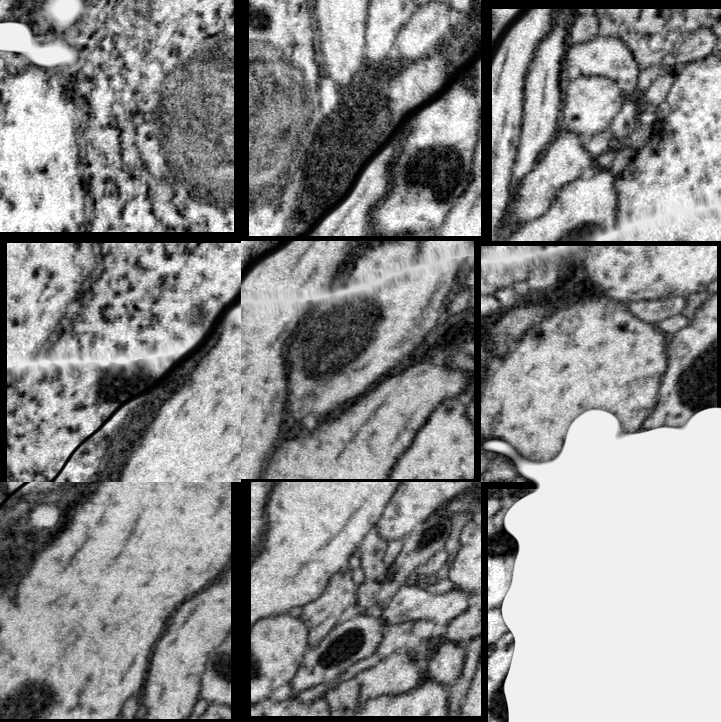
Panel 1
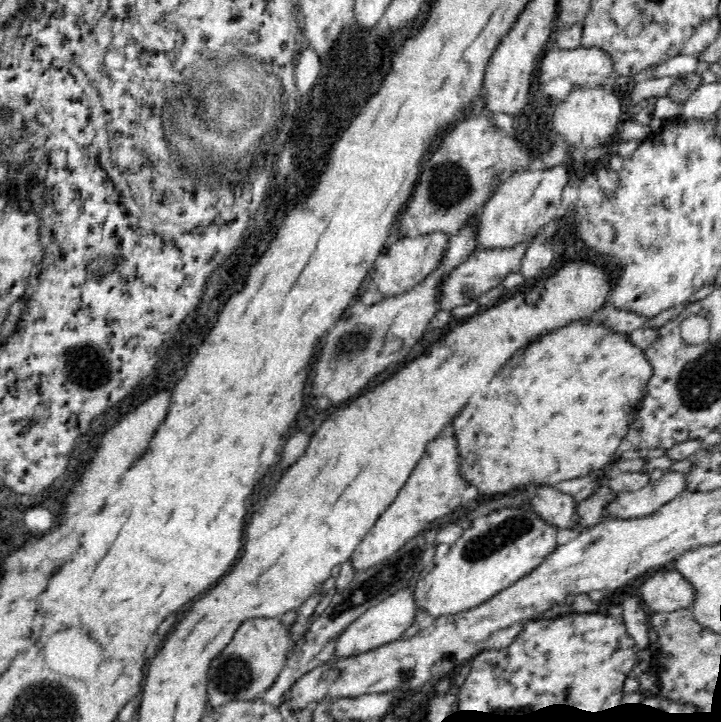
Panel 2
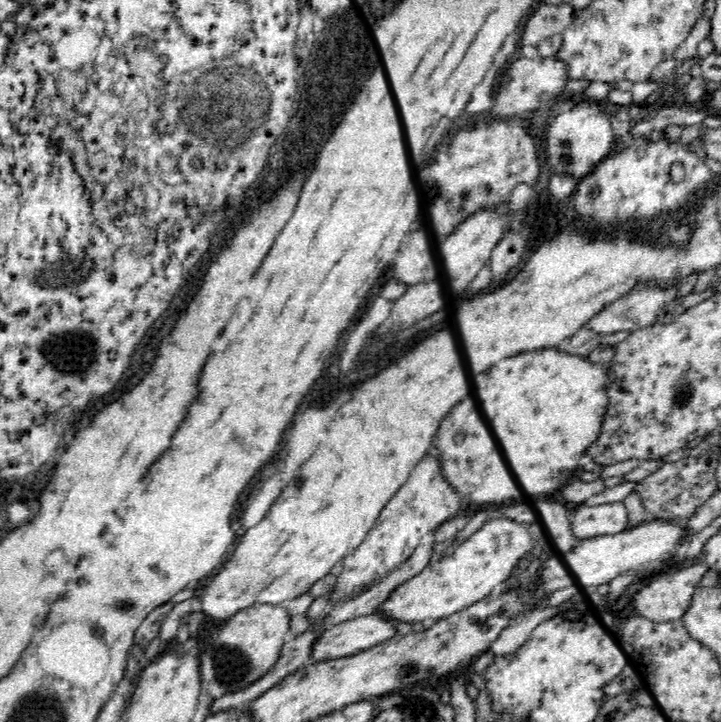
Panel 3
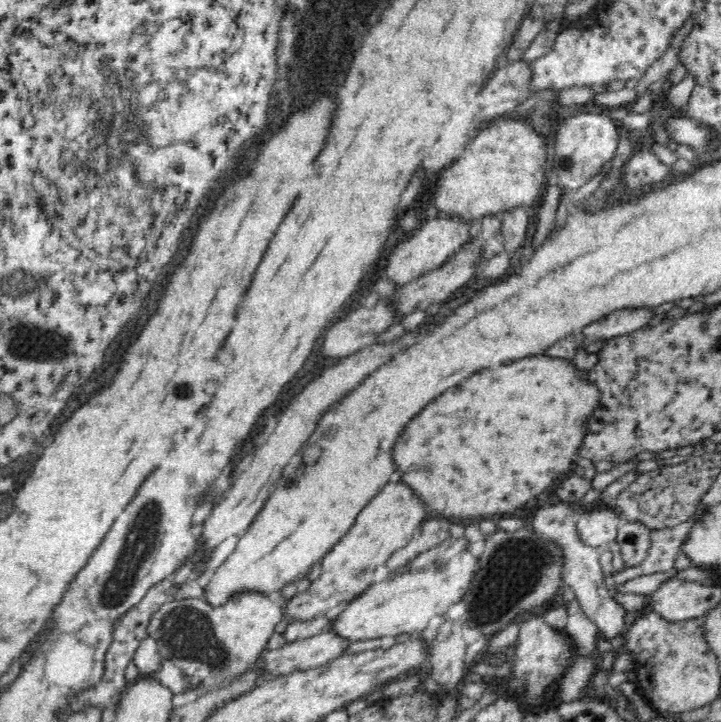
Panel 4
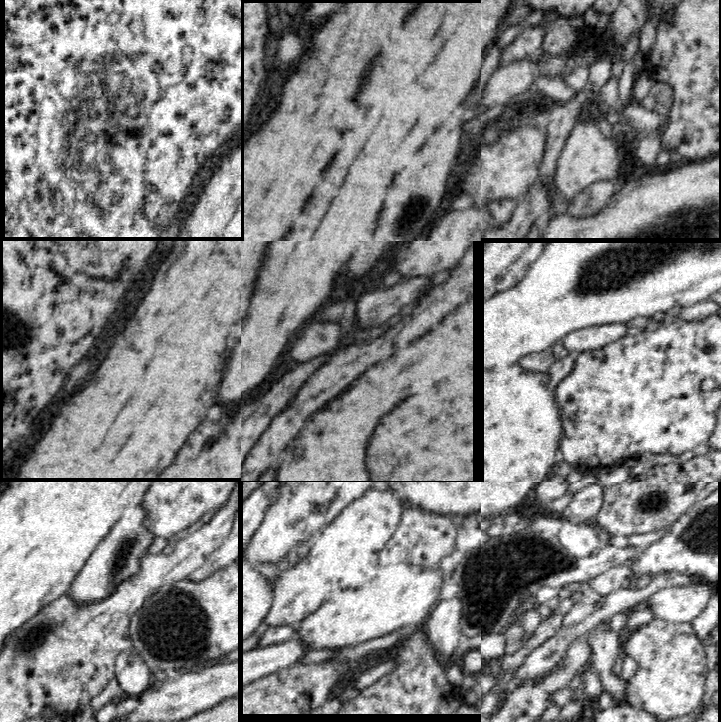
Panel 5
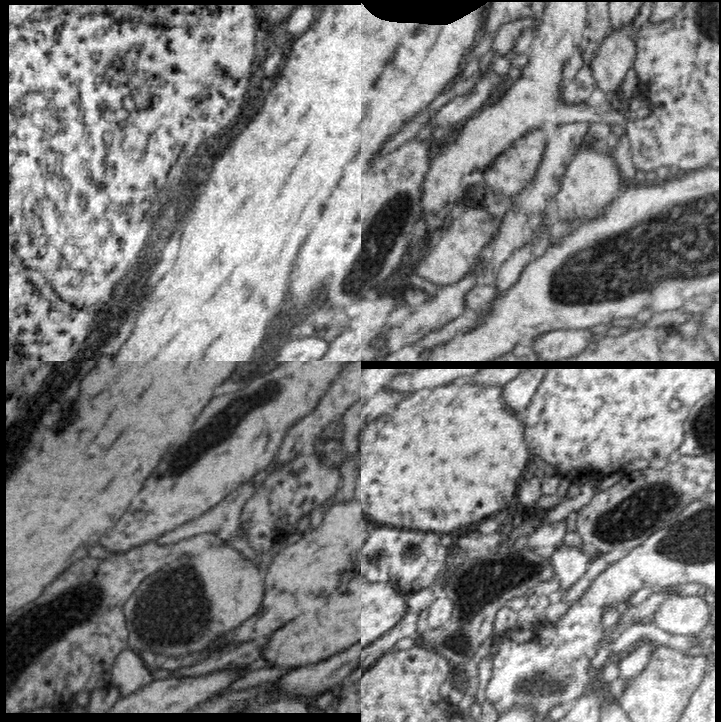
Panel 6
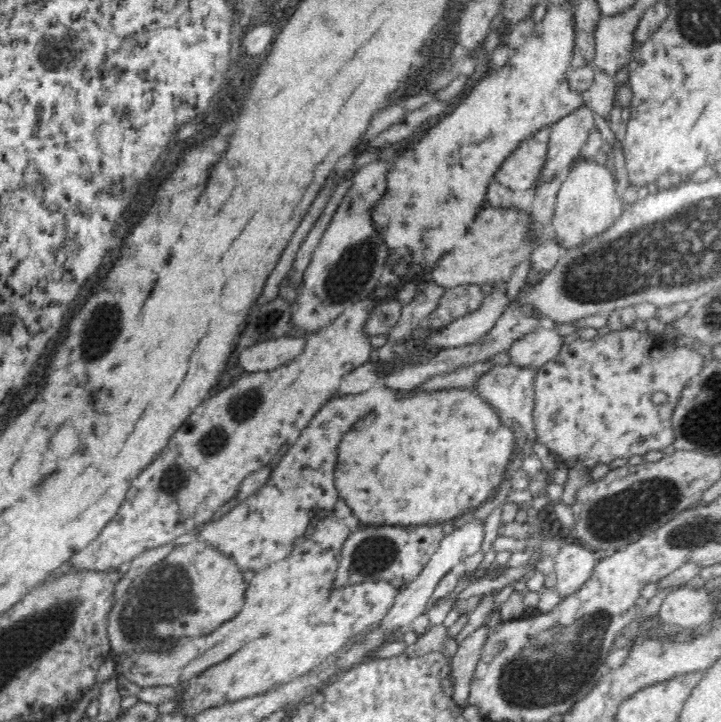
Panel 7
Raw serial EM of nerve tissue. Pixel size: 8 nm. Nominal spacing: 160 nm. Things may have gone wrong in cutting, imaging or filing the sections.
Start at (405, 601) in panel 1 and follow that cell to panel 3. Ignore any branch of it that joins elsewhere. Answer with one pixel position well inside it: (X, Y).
(344, 640)

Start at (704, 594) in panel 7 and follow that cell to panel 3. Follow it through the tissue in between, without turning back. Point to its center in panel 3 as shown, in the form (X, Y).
(664, 599)

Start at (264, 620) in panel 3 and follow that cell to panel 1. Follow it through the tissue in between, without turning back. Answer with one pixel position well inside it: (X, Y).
(270, 658)

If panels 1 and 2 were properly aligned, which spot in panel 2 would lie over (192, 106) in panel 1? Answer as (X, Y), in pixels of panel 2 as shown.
(196, 108)

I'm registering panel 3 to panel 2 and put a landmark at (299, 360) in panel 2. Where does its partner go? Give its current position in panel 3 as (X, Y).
(312, 354)

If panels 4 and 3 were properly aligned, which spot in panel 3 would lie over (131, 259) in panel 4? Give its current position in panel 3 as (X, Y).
(137, 257)

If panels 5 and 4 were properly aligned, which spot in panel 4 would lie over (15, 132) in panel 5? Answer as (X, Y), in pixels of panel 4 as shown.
(11, 136)

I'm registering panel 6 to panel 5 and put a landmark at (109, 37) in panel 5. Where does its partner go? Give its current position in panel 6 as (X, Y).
(114, 45)

